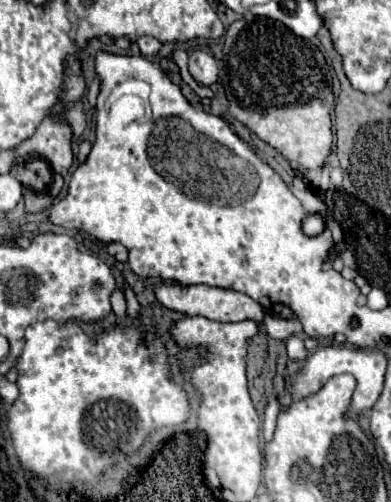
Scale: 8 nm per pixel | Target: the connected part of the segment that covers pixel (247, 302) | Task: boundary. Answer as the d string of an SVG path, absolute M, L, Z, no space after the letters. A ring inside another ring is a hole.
M156 283L154 285L154 295L156 299L174 311L186 313L186 315L202 315L206 319L214 319L214 321L262 321L264 319L264 309L258 301L254 301L252 297L244 295L244 293L236 293L236 291L226 291L226 289L216 289L216 287L208 287L208 285L190 285L190 287L182 287L182 285L166 285L166 283Z

